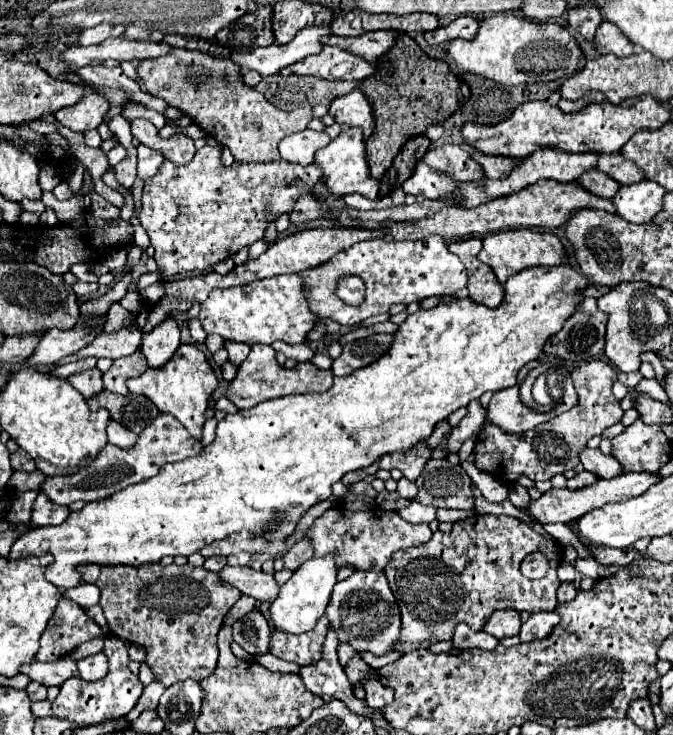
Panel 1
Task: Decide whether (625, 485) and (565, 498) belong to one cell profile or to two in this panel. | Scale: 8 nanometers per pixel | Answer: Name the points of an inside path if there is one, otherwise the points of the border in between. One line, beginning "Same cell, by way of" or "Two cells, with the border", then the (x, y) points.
Same cell, by way of (594, 497)

